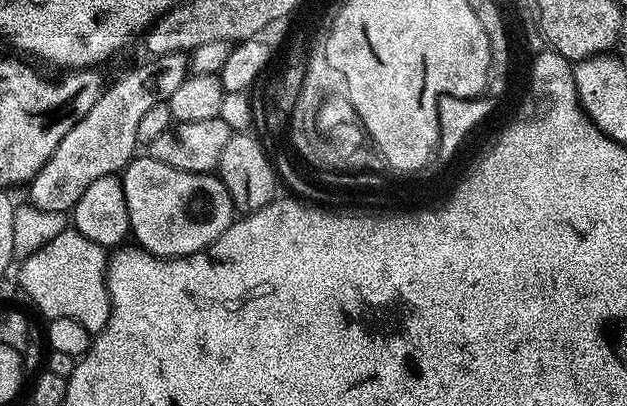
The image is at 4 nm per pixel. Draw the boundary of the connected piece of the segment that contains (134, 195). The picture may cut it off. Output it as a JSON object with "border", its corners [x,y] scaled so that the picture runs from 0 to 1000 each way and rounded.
{"border":[[[215,384],[207,392],[191,436],[198,463],[198,493],[204,493],[212,594],[225,613],[234,616],[239,626],[250,626],[254,635],[292,635],[319,621],[332,601],[343,596],[376,534],[370,483],[364,483],[364,463],[357,463],[352,438],[340,426],[293,424],[268,404],[255,404],[255,394],[238,384]]]}

